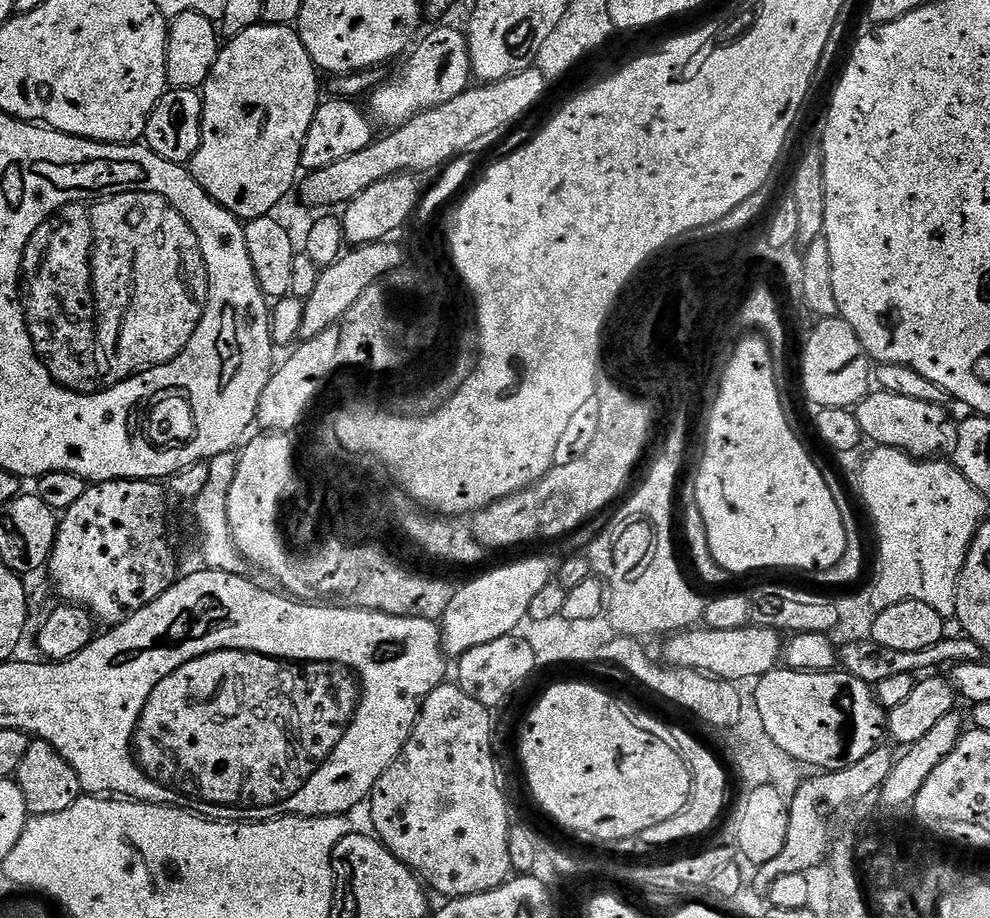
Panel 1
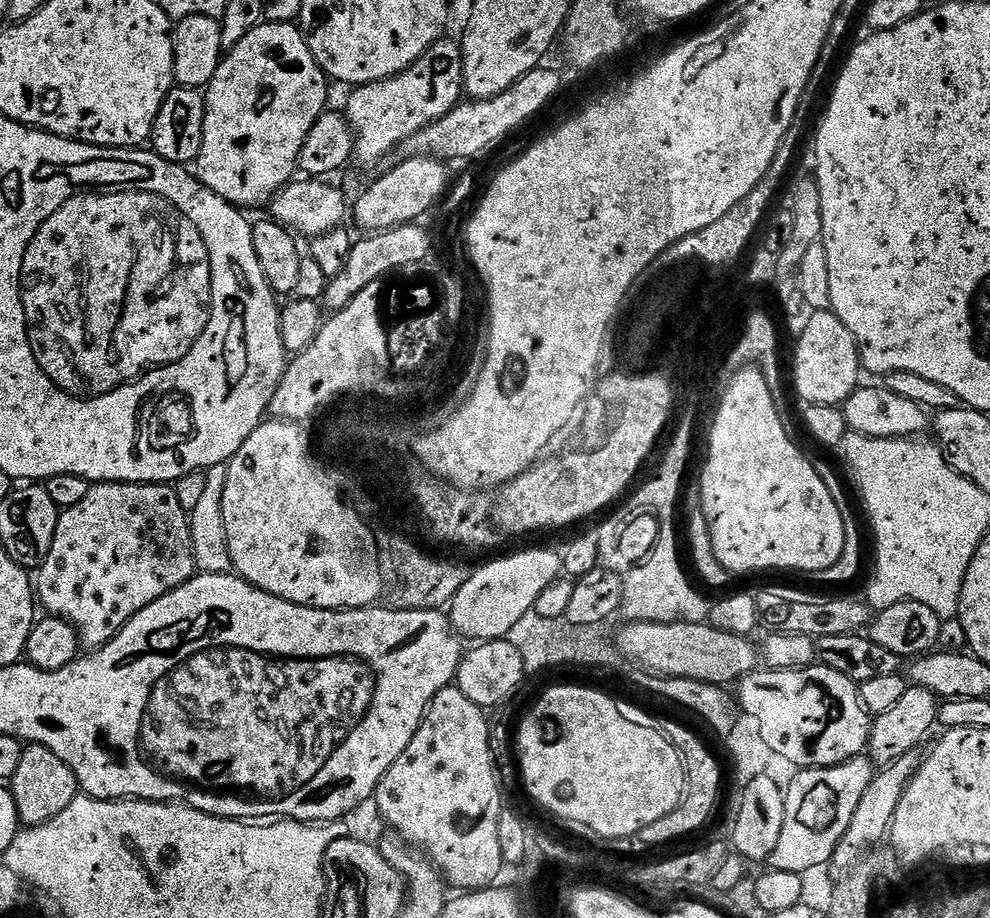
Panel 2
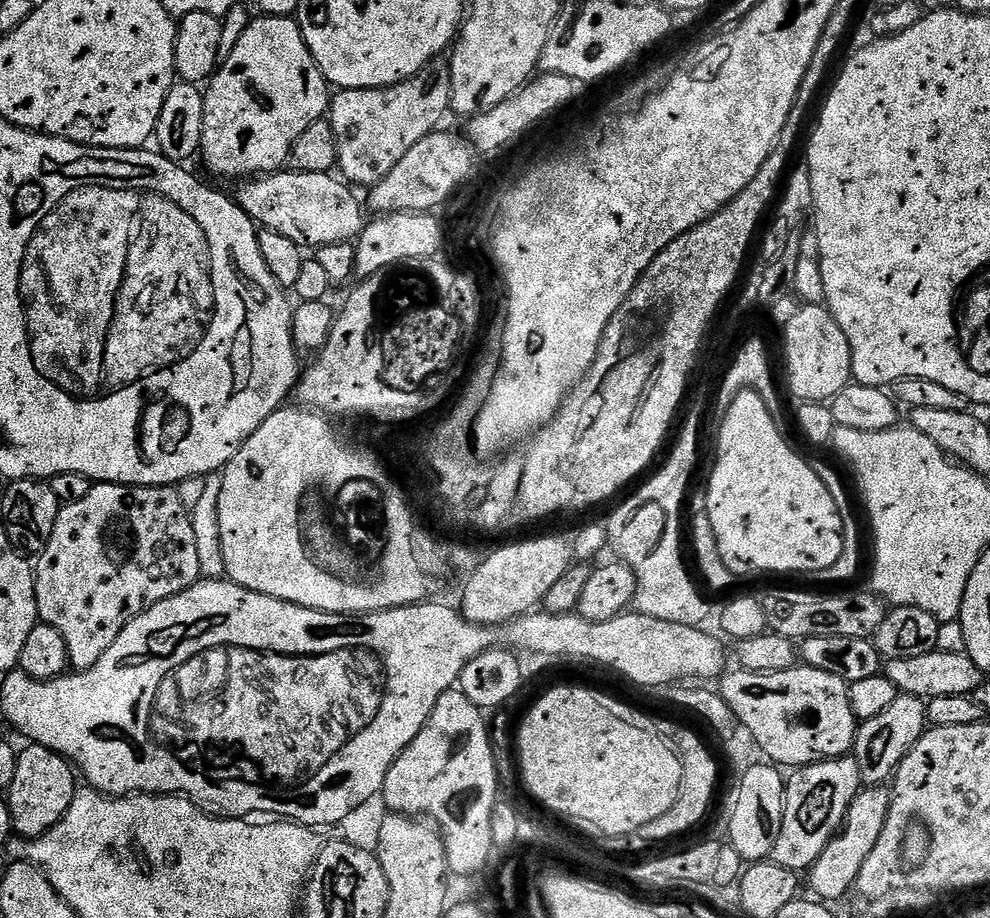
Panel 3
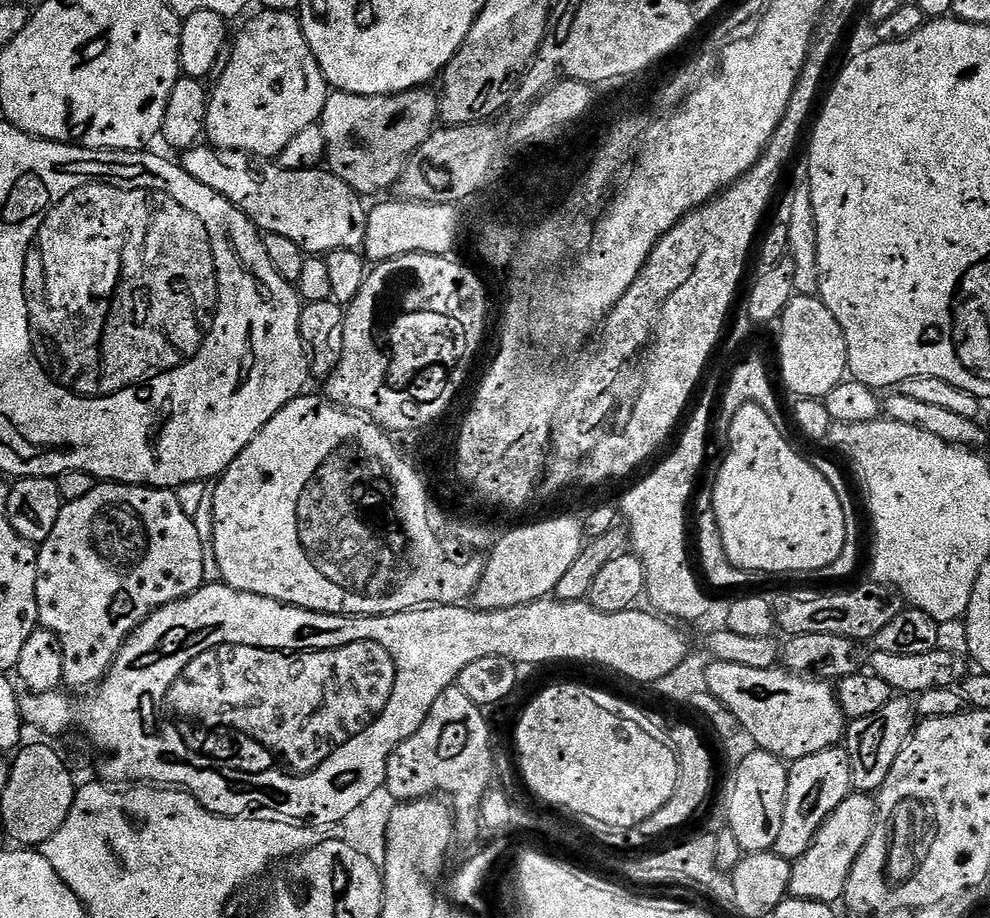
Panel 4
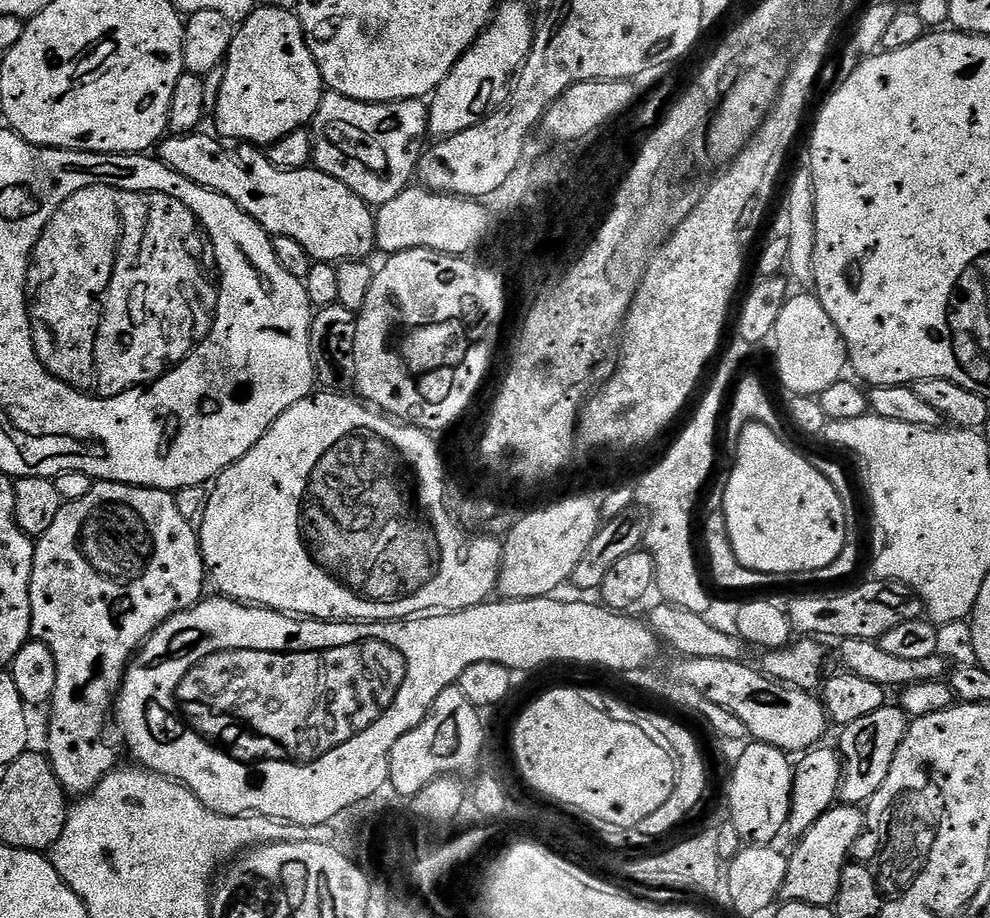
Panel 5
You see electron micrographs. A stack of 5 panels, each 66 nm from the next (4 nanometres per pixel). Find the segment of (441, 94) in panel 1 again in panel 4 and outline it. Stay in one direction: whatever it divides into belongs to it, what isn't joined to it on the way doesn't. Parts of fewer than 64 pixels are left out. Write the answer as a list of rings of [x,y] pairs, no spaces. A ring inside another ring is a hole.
[[[428,86],[412,88],[397,96],[359,96],[333,91],[318,121],[322,134],[326,134],[327,171],[361,194],[395,189],[409,156],[438,127],[440,98],[432,90]]]

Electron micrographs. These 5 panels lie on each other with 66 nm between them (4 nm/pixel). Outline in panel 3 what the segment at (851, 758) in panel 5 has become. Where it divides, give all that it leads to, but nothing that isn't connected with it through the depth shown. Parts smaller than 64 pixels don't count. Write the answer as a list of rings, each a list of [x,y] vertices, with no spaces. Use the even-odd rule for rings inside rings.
[[[901,695],[894,703],[882,710],[878,718],[870,718],[859,725],[854,745],[854,759],[860,767],[860,778],[865,785],[880,786],[893,779],[898,765],[906,754],[920,741],[928,722],[928,705],[919,696]]]

